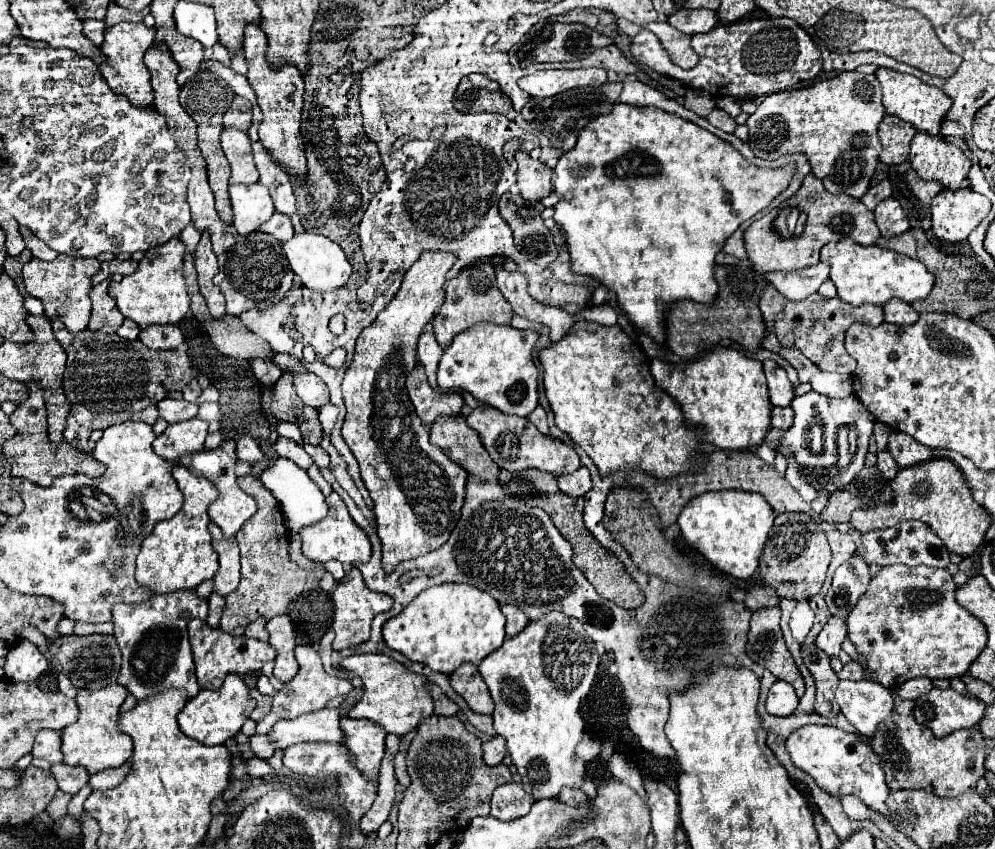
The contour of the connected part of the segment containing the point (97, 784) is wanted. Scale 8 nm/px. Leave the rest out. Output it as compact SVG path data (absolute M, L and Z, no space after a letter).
M131 760L125 762L123 766L119 768L107 768L107 770L101 770L101 772L95 772L89 776L89 786L93 790L105 790L105 788L113 788L117 784L121 784L121 780L125 778L125 774L129 772L131 768Z

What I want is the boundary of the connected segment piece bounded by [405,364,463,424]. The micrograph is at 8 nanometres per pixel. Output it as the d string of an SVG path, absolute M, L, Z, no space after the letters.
M417 364L411 370L411 374L407 374L405 386L407 386L409 398L415 406L417 416L425 424L433 424L439 416L451 416L451 414L461 412L461 406L463 406L461 394L457 394L457 392L445 394L445 392L431 388L427 382L427 376L425 376L425 368L421 364Z

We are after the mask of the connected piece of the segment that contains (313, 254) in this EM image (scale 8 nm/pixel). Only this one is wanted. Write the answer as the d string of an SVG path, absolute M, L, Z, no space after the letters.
M303 232L303 234L295 234L293 238L289 238L283 244L283 252L293 268L293 272L299 276L299 280L313 290L325 292L325 290L335 290L345 286L345 282L351 276L351 264L347 262L343 250L339 244L335 244L333 240L329 240L327 236L319 236L319 234L311 234L311 232Z

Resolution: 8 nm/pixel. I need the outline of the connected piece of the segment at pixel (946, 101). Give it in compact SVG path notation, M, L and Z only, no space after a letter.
M877 68L875 76L883 90L883 106L885 106L887 114L893 114L905 122L911 122L917 130L923 130L929 134L939 134L941 122L943 122L947 110L951 108L951 98L943 90L939 90L935 86L927 86L911 74L903 74L903 72L889 70L889 68Z

